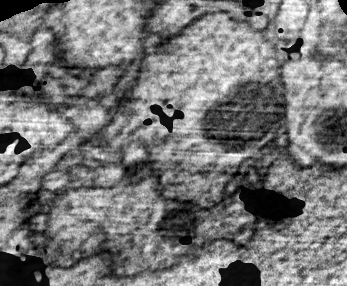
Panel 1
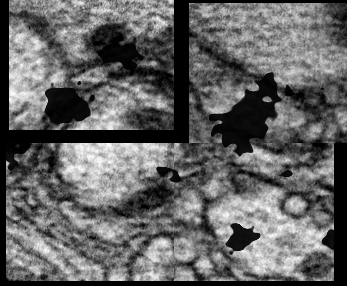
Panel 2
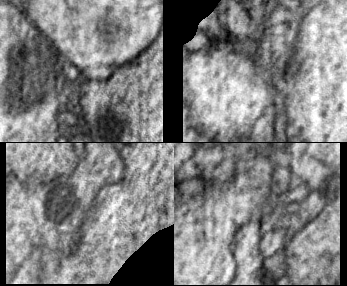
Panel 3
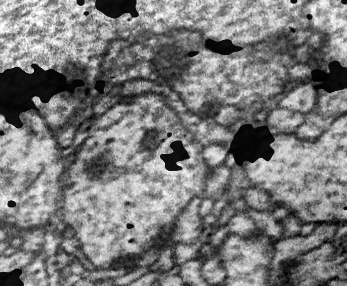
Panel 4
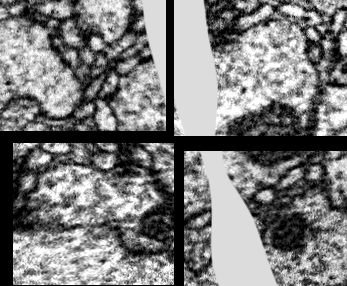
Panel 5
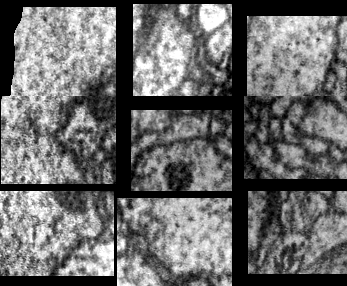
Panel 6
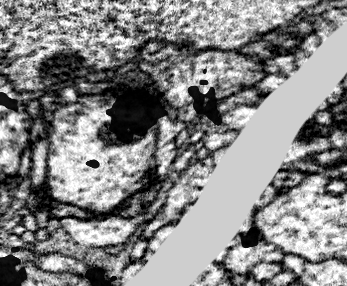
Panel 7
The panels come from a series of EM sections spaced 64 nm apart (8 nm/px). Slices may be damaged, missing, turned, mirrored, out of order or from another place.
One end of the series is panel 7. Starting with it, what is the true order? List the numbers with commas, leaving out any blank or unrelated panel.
7, 2, 6, 4, 5, 3, 1

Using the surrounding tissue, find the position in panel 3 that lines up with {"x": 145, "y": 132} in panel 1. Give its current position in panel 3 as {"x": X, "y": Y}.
{"x": 311, "y": 151}

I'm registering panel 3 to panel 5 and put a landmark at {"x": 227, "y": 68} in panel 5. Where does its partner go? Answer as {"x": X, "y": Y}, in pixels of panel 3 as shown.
{"x": 324, "y": 78}

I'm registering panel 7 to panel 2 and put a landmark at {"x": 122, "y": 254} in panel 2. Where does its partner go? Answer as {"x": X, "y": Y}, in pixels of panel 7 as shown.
{"x": 132, "y": 255}

